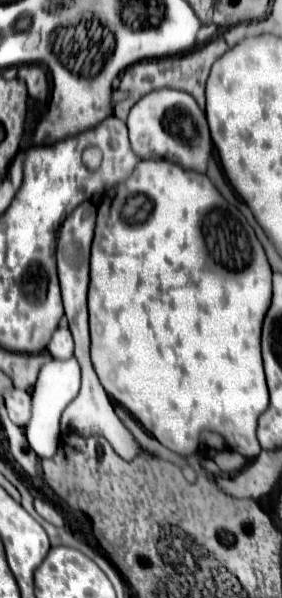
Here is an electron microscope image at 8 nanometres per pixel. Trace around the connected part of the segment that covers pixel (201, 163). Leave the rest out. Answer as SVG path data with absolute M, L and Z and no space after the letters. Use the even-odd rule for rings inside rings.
M155 90L137 102L127 118L129 140L135 154L141 154L141 160L151 158L167 158L175 160L175 164L185 170L195 170L205 174L207 162L213 152L213 142L209 136L209 126L205 120L205 112L197 106L195 98L183 94L179 90Z

